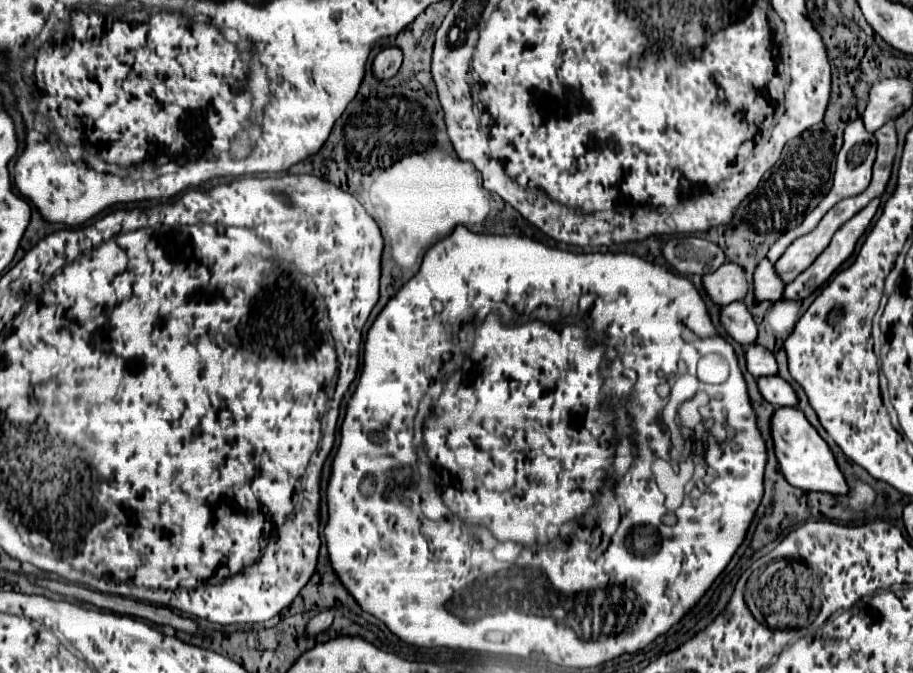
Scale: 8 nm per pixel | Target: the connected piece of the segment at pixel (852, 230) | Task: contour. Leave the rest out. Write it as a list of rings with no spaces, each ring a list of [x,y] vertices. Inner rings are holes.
[[[874,198],[864,210],[860,210],[854,218],[850,218],[838,232],[834,234],[828,248],[814,260],[814,264],[802,272],[794,282],[790,282],[784,290],[784,298],[802,300],[812,294],[812,290],[820,288],[854,252],[856,242],[870,226],[880,206],[880,198]]]

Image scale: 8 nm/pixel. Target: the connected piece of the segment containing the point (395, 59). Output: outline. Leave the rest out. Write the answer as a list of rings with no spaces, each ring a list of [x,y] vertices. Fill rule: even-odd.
[[[390,46],[374,58],[374,74],[380,80],[392,78],[400,70],[400,64],[402,64],[402,50],[396,46]]]

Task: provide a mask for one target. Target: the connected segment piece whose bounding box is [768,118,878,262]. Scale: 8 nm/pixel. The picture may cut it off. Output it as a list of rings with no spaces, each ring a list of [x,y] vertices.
[[[856,118],[854,122],[850,122],[848,126],[846,126],[846,130],[844,130],[844,146],[842,146],[842,150],[838,152],[838,160],[836,160],[836,172],[834,172],[834,186],[832,186],[832,190],[822,198],[822,202],[802,220],[802,224],[800,226],[796,226],[796,228],[792,228],[790,232],[786,232],[784,236],[780,236],[778,240],[776,240],[776,244],[770,248],[770,252],[768,252],[768,258],[772,260],[772,262],[776,262],[782,254],[784,254],[784,250],[796,240],[796,238],[800,238],[800,236],[804,236],[804,234],[808,234],[810,230],[814,230],[814,226],[820,222],[820,218],[836,204],[836,202],[840,202],[840,200],[844,200],[844,198],[850,198],[850,196],[854,196],[854,194],[860,194],[860,192],[864,192],[866,190],[866,186],[870,184],[870,180],[872,180],[872,166],[874,166],[874,160],[876,160],[876,140],[874,140],[874,134],[870,134],[870,132],[866,132],[866,128],[864,128],[864,124],[862,124],[862,118]]]

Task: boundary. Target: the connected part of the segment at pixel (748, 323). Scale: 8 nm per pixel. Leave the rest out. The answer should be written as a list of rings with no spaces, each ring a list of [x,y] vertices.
[[[732,302],[732,304],[724,306],[720,322],[728,330],[728,334],[744,346],[754,344],[758,338],[758,326],[752,320],[752,314],[744,306],[744,302]]]

